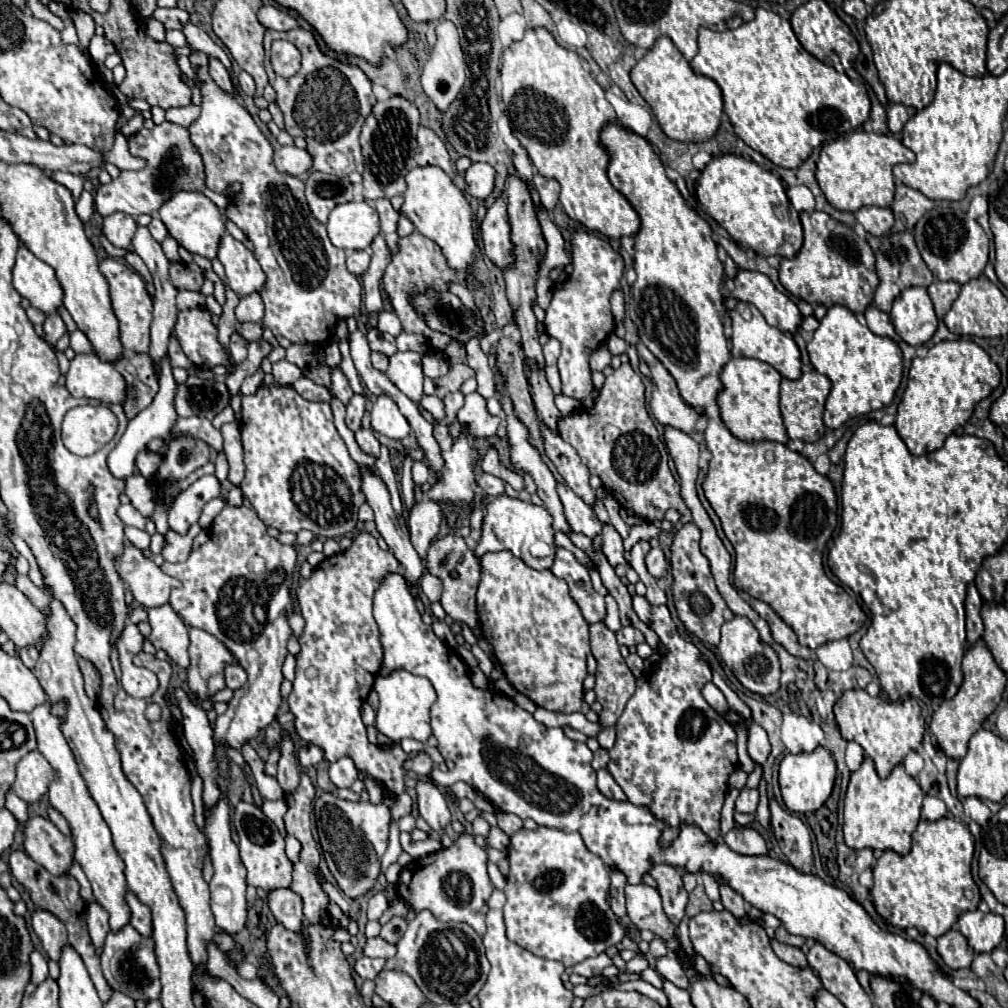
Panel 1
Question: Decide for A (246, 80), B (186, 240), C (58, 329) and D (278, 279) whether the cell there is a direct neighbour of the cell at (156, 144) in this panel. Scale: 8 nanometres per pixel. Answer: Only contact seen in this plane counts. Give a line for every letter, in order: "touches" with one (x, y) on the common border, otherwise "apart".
A: apart
B: touches (175, 194)
C: apart
D: touches (200, 156)

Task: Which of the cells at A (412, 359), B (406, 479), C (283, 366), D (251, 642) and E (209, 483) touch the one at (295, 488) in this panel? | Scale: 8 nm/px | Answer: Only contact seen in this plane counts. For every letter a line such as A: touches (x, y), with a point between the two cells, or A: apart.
A: apart
B: apart
C: touches (282, 384)
D: touches (257, 515)
E: apart

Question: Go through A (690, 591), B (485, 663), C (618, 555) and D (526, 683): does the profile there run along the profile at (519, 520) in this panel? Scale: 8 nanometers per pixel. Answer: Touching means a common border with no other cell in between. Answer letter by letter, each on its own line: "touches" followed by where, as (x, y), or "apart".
A: apart
B: apart
C: apart
D: touches (518, 558)

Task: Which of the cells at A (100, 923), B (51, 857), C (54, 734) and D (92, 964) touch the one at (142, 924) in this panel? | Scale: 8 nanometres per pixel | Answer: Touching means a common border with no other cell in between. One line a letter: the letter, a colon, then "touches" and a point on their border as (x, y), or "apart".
A: apart
B: apart
C: touches (128, 906)
D: apart

